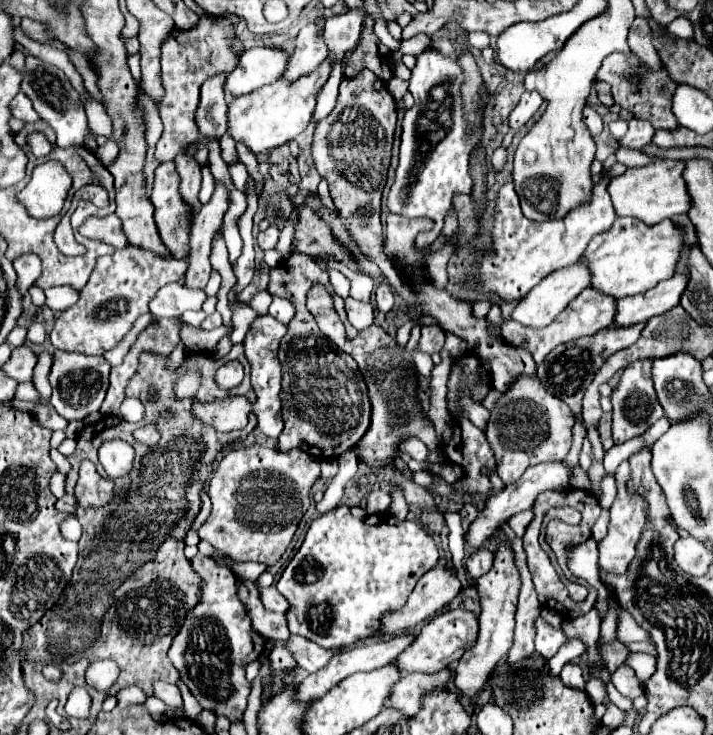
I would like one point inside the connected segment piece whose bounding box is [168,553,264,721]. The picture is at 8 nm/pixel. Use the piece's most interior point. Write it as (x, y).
(216, 642)

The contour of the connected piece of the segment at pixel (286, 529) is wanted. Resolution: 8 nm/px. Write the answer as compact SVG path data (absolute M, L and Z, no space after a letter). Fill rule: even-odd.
M250 445L228 451L208 481L212 513L206 519L206 523L198 529L200 539L208 541L214 547L216 555L226 555L234 561L258 561L274 565L290 545L302 515L308 511L310 489L314 487L318 477L320 477L320 461L304 451L278 453L276 449L268 449L262 445Z

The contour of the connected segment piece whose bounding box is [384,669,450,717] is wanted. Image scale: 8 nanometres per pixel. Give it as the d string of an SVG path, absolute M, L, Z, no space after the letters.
M448 669L434 675L424 675L424 673L404 675L392 687L384 707L400 711L404 717L414 717L414 713L418 713L418 697L422 697L422 693L430 689L430 685L446 685L448 677L450 677Z

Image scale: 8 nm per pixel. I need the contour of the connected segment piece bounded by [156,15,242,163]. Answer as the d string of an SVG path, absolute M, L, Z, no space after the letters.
M198 15L198 23L188 31L172 29L168 37L162 41L162 87L164 97L158 101L158 111L164 123L164 133L156 145L156 159L160 163L172 161L182 149L184 141L200 139L198 129L194 129L194 109L198 107L200 87L206 79L218 73L230 73L238 61L242 51L232 49L232 41L236 37L236 29L226 15L210 17Z

